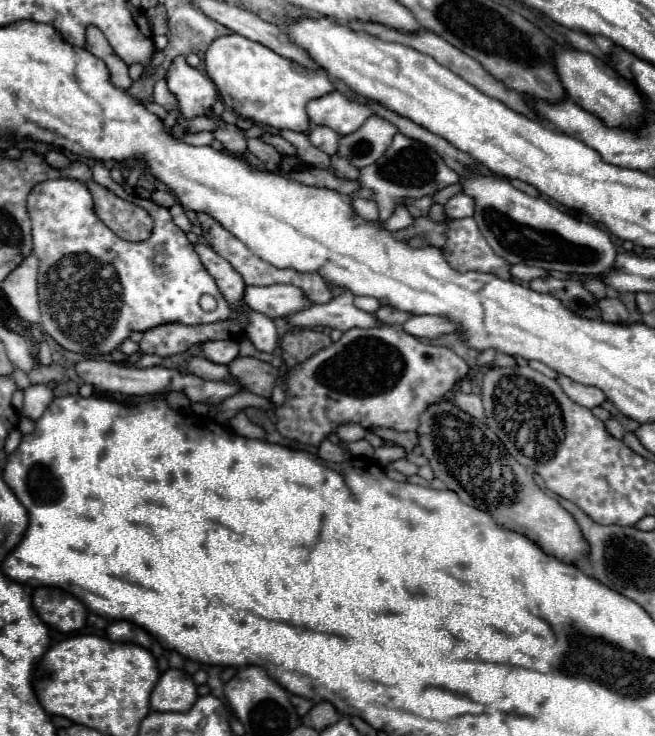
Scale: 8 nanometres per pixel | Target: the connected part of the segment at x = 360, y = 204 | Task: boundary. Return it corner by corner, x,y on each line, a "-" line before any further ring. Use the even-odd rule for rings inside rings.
356,198
352,203
356,213
368,221
375,221
379,218
379,210
372,200
364,200
361,198

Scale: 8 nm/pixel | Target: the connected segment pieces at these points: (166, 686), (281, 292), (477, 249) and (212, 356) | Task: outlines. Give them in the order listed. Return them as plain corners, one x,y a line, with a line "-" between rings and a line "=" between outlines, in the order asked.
168,669
156,683
150,705
153,711
188,711
198,699
196,683
182,669
=
248,285
244,291
244,303
250,309
268,315
270,319
286,317
294,311
310,307
310,301
294,285
=
472,217
466,219
448,219
448,243
444,253
450,265
458,271
484,271
494,273
502,279
510,279
508,267
510,263
498,257
486,239
482,237
476,221
=
226,339
226,341
206,341
202,345
202,353
206,359
220,363
220,365
230,365
230,361
234,361
240,355
240,347
234,339

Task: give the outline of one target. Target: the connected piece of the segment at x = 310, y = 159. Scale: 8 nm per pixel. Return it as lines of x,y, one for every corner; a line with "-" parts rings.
278,131
286,141
290,141
296,149
296,155
310,167
322,167
332,172
330,167
330,156
318,151
304,133
294,133
294,131

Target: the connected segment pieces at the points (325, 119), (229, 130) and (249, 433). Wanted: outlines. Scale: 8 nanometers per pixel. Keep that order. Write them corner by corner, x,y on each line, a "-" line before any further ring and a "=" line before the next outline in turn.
332,91
326,97
310,101
306,113
314,125
326,125
340,135
354,133
372,115
366,105
356,103
342,91
=
220,121
220,127
214,131
214,137
224,145
226,151
230,151
234,155
242,155
246,151
246,137
234,125
=
238,411
238,413
228,421
228,425
230,425
230,429
232,429
234,433
238,433
238,435
242,435
242,437
264,439
264,429
258,427
258,425
254,425
254,423
250,423
242,411

